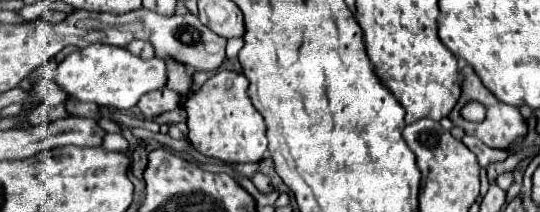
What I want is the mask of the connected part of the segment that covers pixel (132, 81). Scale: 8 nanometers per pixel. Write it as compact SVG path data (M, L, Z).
M90 45L86 49L70 53L64 61L54 69L52 81L72 99L90 101L102 107L112 107L118 111L132 109L138 99L150 91L156 91L166 85L166 65L162 59L154 57L152 61L144 61L132 55L128 49L112 47L112 45Z

